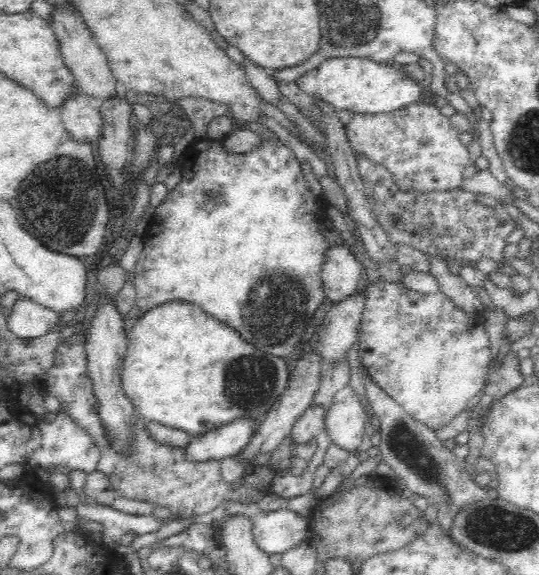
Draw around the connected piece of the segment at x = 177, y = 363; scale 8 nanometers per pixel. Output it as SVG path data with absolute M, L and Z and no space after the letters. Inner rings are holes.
M170 302L150 309L149 312L144 313L142 316L137 316L132 330L126 335L126 338L126 349L124 350L123 359L121 361L121 386L123 387L124 394L130 399L135 413L145 420L158 421L160 424L168 425L175 429L184 429L191 435L200 436L219 427L219 425L233 421L233 419L237 417L249 417L249 415L252 414L261 418L262 421L265 419L266 413L272 408L273 403L277 401L277 397L279 397L287 387L289 375L287 375L287 365L285 365L283 359L261 353L261 351L255 349L251 343L243 341L243 339L239 337L239 333L235 333L231 327L227 327L227 325L215 321L213 317L209 317L207 313L203 313L199 307L188 304L187 302Z

